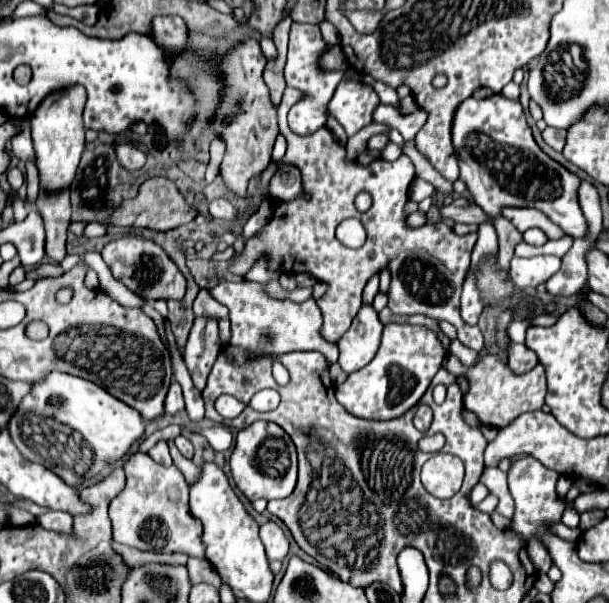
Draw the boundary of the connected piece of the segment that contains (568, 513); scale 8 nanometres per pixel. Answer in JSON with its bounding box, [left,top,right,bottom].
[562,502,580,528]

